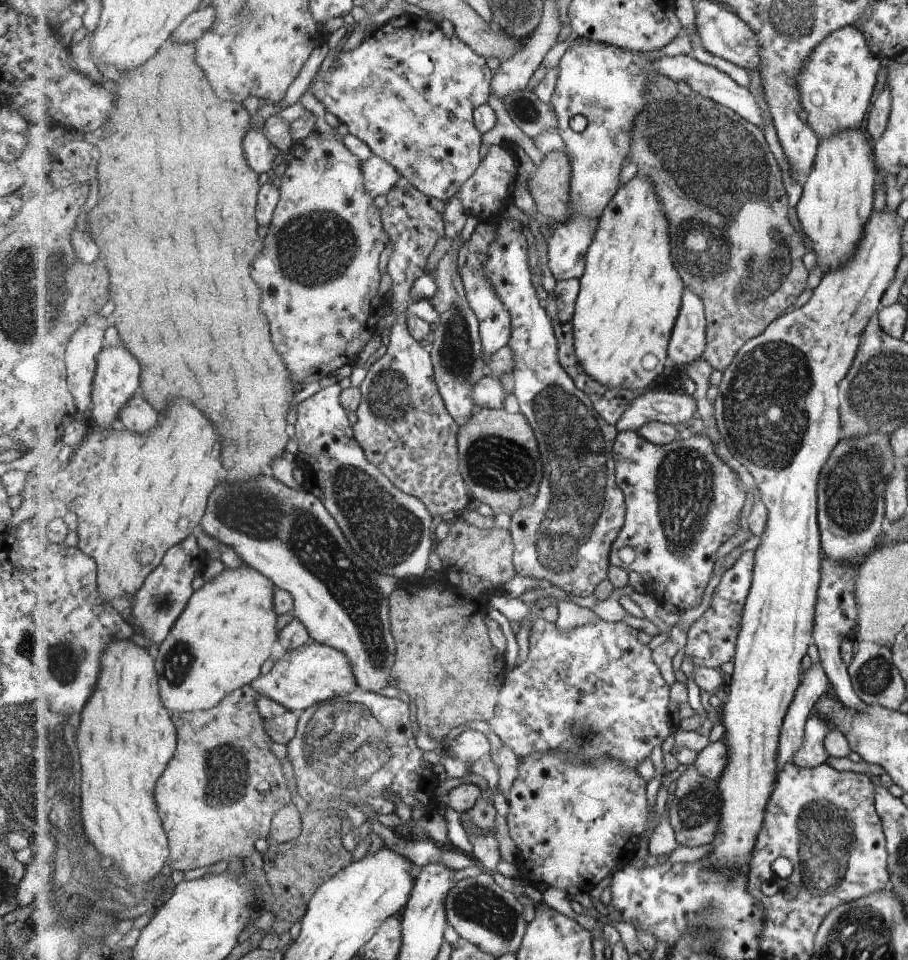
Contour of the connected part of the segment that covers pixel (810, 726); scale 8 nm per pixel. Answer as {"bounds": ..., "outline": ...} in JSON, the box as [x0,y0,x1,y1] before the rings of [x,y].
{"bounds":[794,714,830,768],"outline":[[[813,714],[807,721],[805,730],[805,741],[801,748],[795,752],[794,763],[805,768],[813,768],[829,760],[830,754],[825,748],[825,738],[829,734],[829,726],[825,720]]]}

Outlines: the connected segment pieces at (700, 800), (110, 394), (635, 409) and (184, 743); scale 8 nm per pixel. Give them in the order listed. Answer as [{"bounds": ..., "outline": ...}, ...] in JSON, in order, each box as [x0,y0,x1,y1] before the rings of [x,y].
[{"bounds":[668,764,723,847],"outline":[[[694,764],[689,766],[689,770],[679,778],[674,799],[668,806],[670,821],[680,844],[693,847],[711,844],[719,830],[722,806],[723,797],[718,781],[709,780],[709,778],[699,774]]]},{"bounds":[89,346,141,428],"outline":[[[104,346],[98,359],[96,378],[93,381],[93,406],[89,412],[98,427],[108,428],[117,424],[121,408],[139,392],[139,374],[141,368],[137,358],[129,350],[125,350],[124,346]]]},{"bounds":[616,388,697,432],"outline":[[[650,388],[640,392],[631,408],[618,420],[616,426],[620,432],[635,430],[638,432],[649,422],[661,421],[672,425],[688,422],[697,412],[694,395],[677,394],[667,390],[652,391]]]},{"bounds":[156,685,291,872],"outline":[[[251,685],[228,694],[217,707],[207,711],[173,714],[178,730],[178,749],[165,776],[156,788],[159,812],[168,833],[169,862],[167,871],[187,872],[207,868],[215,862],[228,860],[233,854],[247,856],[259,838],[270,837],[273,816],[291,803],[285,770],[273,752],[273,739],[265,728],[264,716],[257,706],[259,694]]]}]

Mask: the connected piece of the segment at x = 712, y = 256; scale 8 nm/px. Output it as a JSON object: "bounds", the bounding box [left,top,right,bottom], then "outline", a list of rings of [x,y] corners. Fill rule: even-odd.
{"bounds":[629,92,809,372],"outline":[[[694,92],[689,96],[680,95],[677,99],[671,100],[650,99],[649,106],[637,118],[637,124],[633,130],[633,144],[629,161],[637,162],[638,174],[649,176],[657,186],[656,192],[659,194],[661,202],[665,204],[665,212],[667,212],[669,224],[671,224],[673,237],[671,246],[673,246],[675,264],[683,276],[687,288],[691,292],[696,292],[697,296],[702,297],[706,308],[709,328],[708,347],[705,349],[702,359],[707,360],[715,370],[724,372],[736,359],[741,348],[752,338],[763,334],[765,329],[769,328],[770,323],[785,314],[783,312],[787,312],[787,308],[791,308],[799,295],[803,294],[803,290],[807,288],[807,278],[809,278],[809,272],[805,268],[807,248],[805,248],[805,242],[801,238],[801,228],[797,228],[797,224],[793,224],[793,220],[787,218],[789,198],[787,198],[787,192],[785,192],[785,186],[781,180],[781,168],[767,146],[763,130],[759,127],[755,128],[755,124],[743,120],[743,117],[733,109]]]}

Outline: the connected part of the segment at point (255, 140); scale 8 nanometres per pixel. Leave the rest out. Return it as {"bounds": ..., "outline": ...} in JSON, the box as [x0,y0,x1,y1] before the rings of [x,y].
{"bounds":[244,126,282,174],"outline":[[[265,126],[250,130],[244,140],[245,156],[248,157],[251,168],[257,174],[269,172],[273,169],[273,162],[278,152],[282,152],[267,136],[265,136]]]}

